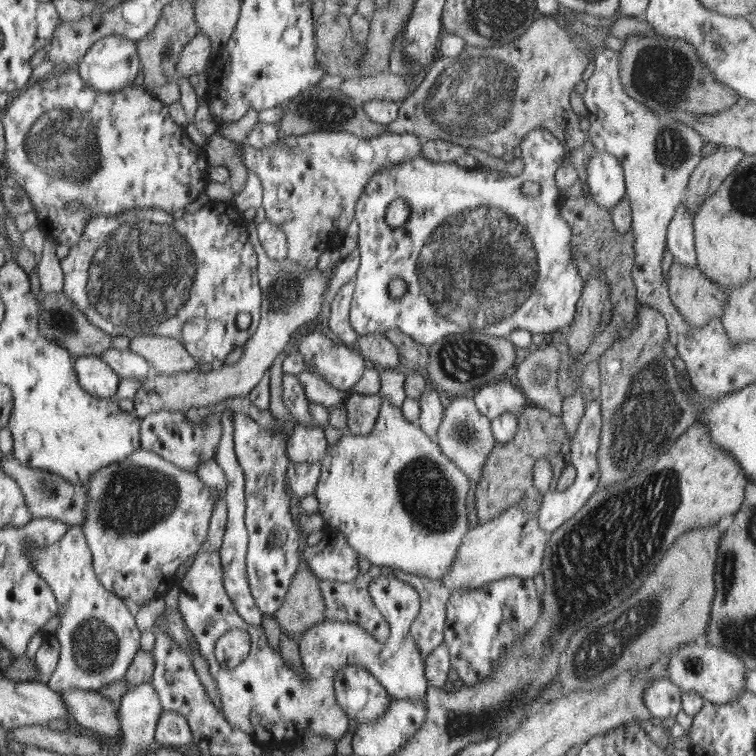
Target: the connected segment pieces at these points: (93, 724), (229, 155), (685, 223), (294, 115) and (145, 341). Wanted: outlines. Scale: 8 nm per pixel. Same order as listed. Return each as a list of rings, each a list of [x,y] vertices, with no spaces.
[[[65,690],[60,693],[74,723],[104,738],[118,738],[118,734],[121,734],[118,706],[109,698],[88,690]]]
[[[217,132],[210,138],[207,152],[210,152],[210,166],[227,168],[230,174],[228,182],[232,191],[235,196],[240,194],[248,182],[248,171],[242,162],[240,146],[238,147],[237,143],[224,138]]]
[[[680,203],[674,216],[667,226],[667,250],[686,268],[697,264],[695,240],[693,231],[693,218],[687,211],[687,206]]]
[[[316,84],[301,92],[296,98],[283,102],[278,108],[285,109],[277,126],[282,136],[295,132],[299,135],[306,135],[310,132],[350,132],[358,137],[373,138],[386,132],[386,125],[380,126],[369,119],[364,112],[362,102],[342,94],[340,88],[321,88]]]
[[[160,335],[132,338],[130,350],[149,361],[153,373],[174,374],[197,369],[198,362],[178,339]]]

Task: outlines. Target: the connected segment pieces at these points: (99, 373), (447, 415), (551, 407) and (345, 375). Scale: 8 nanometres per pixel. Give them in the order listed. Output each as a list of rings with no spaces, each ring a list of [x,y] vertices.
[[[99,355],[74,358],[74,368],[82,388],[97,397],[113,397],[118,388],[118,372]]]
[[[472,397],[453,399],[445,411],[440,423],[436,441],[441,451],[450,460],[459,465],[474,485],[481,479],[485,462],[492,454],[493,448],[498,443],[492,431],[492,421],[477,409]]]
[[[544,344],[512,370],[516,373],[520,390],[533,405],[559,416],[562,414],[563,396],[559,393],[557,382],[563,356],[563,349]]]
[[[326,329],[309,332],[299,341],[298,350],[309,372],[328,381],[330,386],[350,390],[360,380],[366,362],[355,347],[341,343]]]

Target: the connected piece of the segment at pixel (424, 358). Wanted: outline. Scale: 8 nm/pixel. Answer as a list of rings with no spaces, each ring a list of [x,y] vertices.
[[[398,329],[385,330],[384,333],[397,346],[401,368],[405,371],[425,370],[429,363],[429,346],[416,342]]]

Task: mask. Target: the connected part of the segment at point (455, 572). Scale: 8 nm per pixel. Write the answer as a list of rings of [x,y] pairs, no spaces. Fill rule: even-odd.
[[[517,506],[496,516],[490,522],[469,530],[458,547],[457,556],[446,576],[440,580],[449,592],[463,588],[480,588],[509,576],[534,577],[541,573],[542,559],[549,533],[538,525],[538,518]]]

